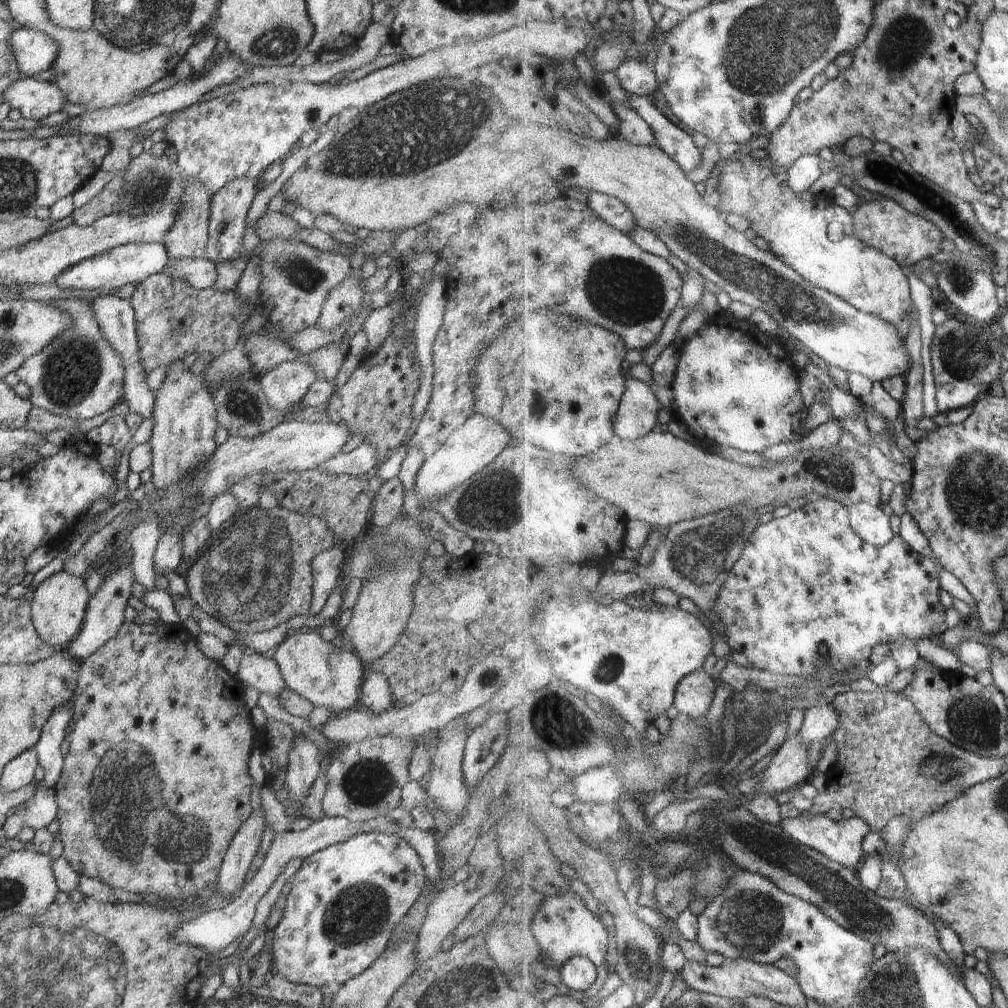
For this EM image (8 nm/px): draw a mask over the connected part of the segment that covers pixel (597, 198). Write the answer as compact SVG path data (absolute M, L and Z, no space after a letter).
M591 191L588 196L588 204L597 215L601 215L606 222L618 227L618 230L626 234L630 235L638 227L632 209L615 196L599 193L598 191Z

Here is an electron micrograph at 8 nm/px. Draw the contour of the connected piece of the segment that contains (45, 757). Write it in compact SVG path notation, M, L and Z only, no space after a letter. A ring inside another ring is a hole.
M73 702L55 708L42 727L40 738L35 744L37 759L45 770L43 786L54 789L63 769L62 742L68 736L66 727L73 713Z

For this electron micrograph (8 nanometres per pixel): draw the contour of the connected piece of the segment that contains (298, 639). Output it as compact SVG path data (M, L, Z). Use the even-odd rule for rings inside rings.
M318 630L291 631L271 655L280 667L281 676L288 687L314 706L324 706L335 716L347 712L356 704L368 672L367 665L358 656L322 639Z

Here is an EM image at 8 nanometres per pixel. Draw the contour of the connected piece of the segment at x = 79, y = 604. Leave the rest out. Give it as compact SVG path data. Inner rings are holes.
M62 570L43 580L31 593L29 601L31 619L40 638L53 648L61 648L66 646L81 629L89 593L84 578Z

